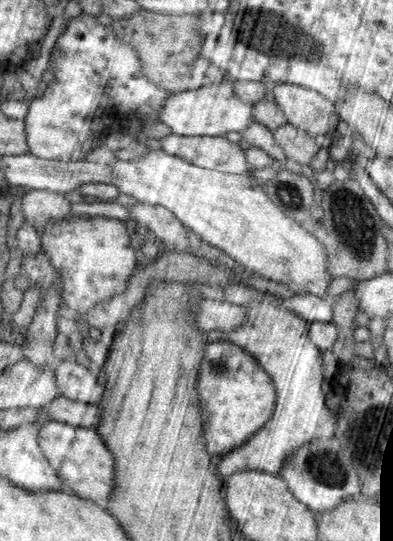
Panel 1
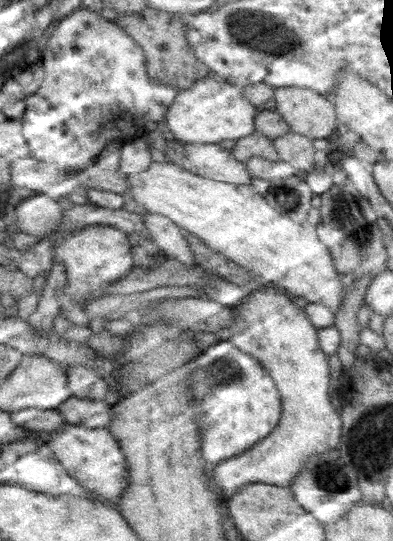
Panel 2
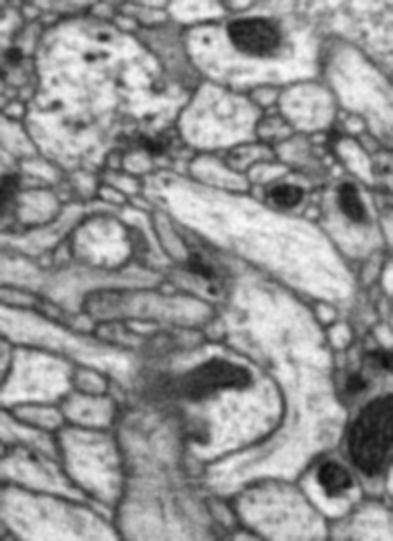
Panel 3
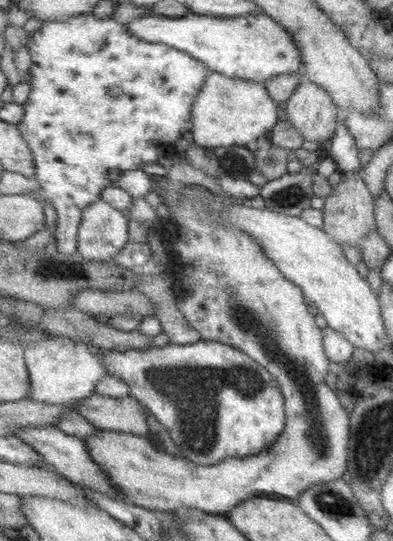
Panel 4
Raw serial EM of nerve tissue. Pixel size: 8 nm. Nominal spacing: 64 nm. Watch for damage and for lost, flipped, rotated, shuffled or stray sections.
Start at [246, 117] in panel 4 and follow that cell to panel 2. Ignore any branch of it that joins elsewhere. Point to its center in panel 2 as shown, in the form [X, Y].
[214, 111]

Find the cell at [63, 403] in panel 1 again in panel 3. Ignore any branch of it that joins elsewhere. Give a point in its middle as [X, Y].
[82, 410]

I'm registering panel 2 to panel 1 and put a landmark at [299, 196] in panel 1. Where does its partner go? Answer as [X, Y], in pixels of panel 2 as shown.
[298, 201]

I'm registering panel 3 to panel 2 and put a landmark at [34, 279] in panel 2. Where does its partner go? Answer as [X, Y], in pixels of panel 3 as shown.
[35, 266]

